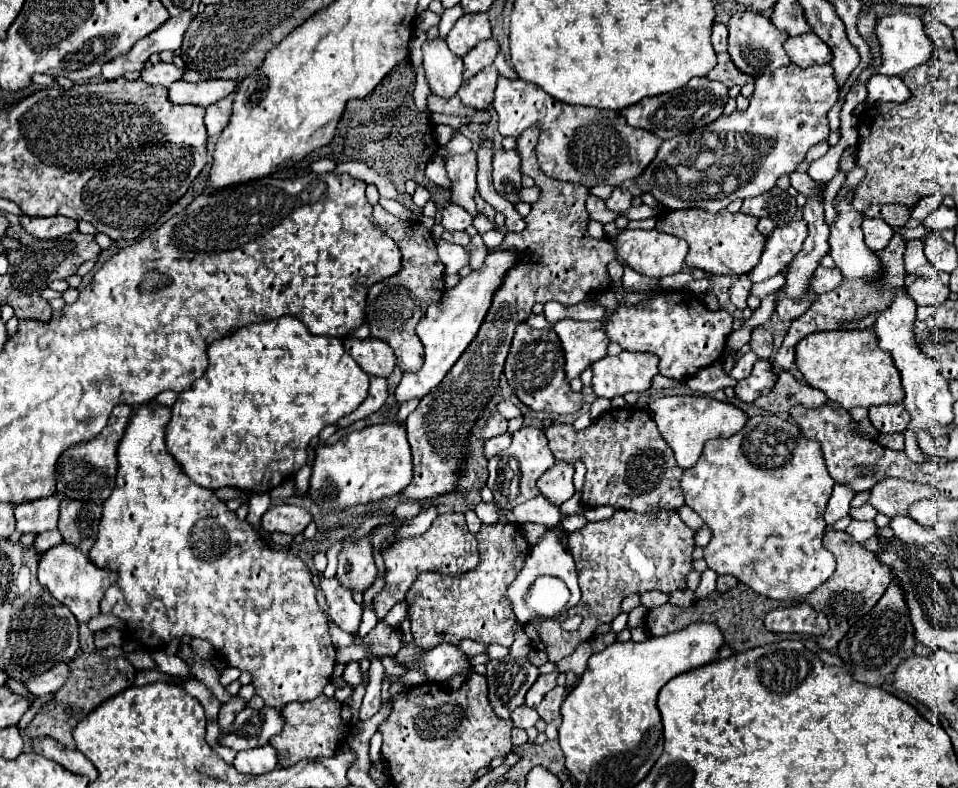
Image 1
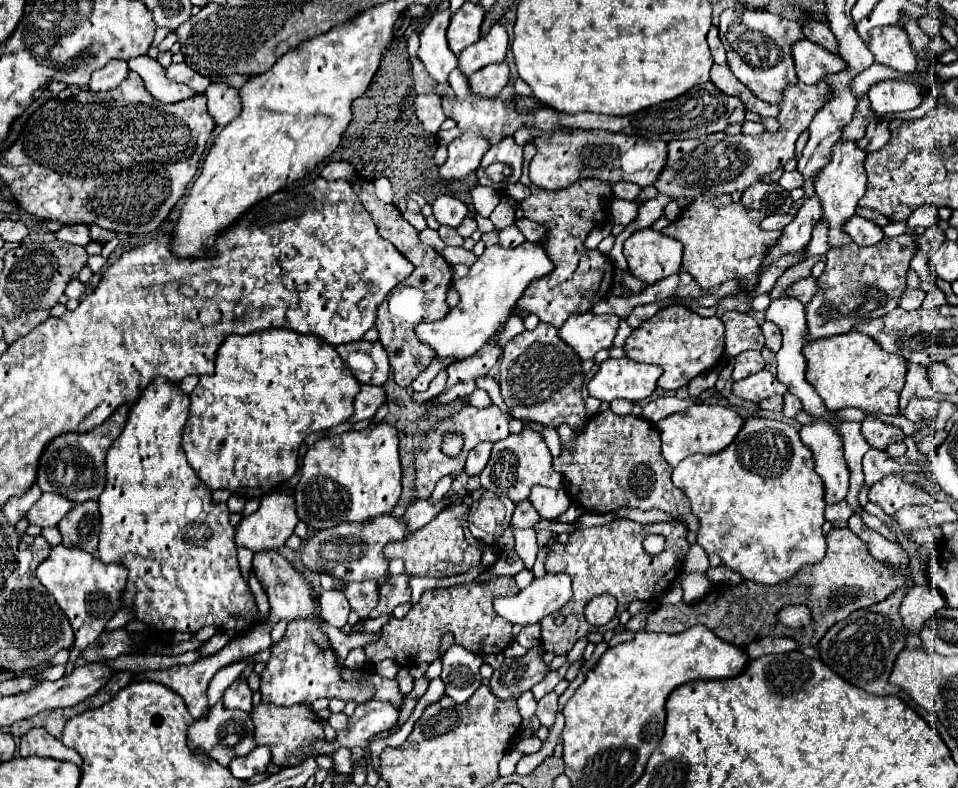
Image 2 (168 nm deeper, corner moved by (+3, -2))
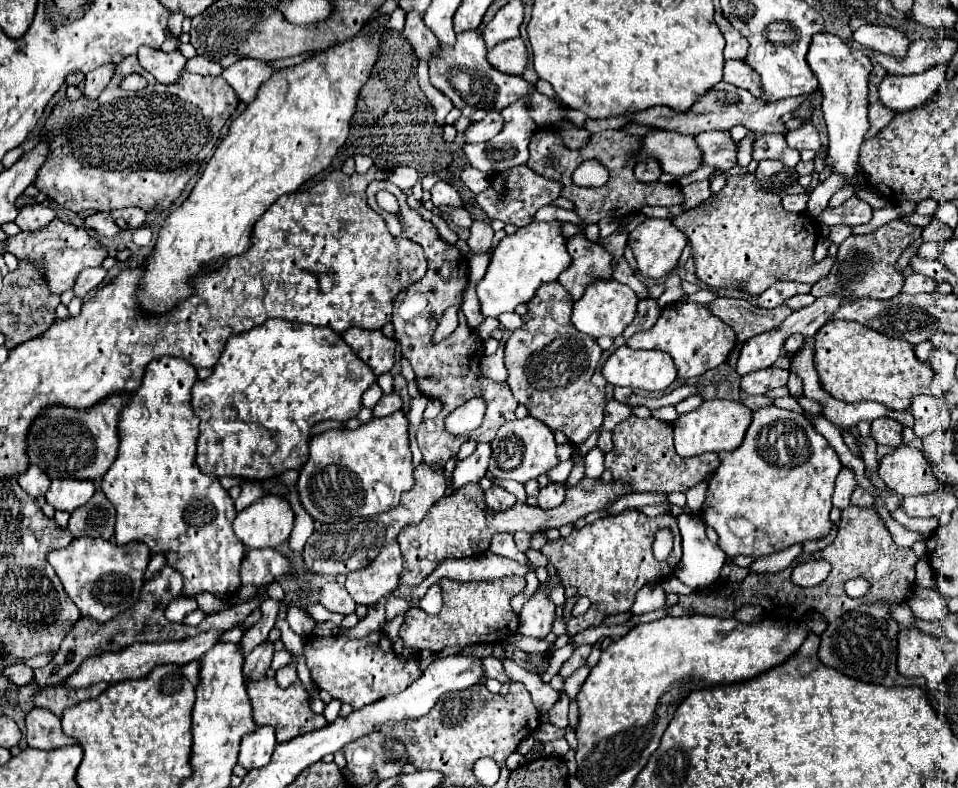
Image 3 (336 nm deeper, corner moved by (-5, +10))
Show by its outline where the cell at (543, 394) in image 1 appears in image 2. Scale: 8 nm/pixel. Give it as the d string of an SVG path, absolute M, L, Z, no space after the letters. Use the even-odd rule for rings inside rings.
M539 322L539 326L531 332L517 334L511 338L501 356L501 396L505 404L511 408L513 416L529 422L541 422L551 428L559 424L569 424L571 430L579 432L587 422L585 402L581 398L583 374L581 374L581 360L577 354L557 336L557 328L551 324Z

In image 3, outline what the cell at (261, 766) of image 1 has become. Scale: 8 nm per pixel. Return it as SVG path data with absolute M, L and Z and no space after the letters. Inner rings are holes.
M261 726L255 732L247 734L241 740L241 748L239 748L239 764L245 766L247 770L253 768L261 768L265 764L269 764L271 754L275 750L275 730L273 726Z

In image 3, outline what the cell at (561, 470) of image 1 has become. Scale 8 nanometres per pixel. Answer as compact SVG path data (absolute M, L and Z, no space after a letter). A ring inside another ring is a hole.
M549 484L545 488L539 490L539 508L541 510L551 510L555 506L559 506L563 500L565 500L565 486L561 484Z

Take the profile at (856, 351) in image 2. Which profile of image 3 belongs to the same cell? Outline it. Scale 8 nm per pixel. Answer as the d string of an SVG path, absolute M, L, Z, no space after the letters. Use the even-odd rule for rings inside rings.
M829 320L815 334L815 370L819 382L827 394L843 402L873 400L889 410L907 410L911 398L917 394L931 394L931 380L935 372L929 372L929 384L919 384L919 366L933 366L931 362L917 360L913 346L901 338L887 338L869 326L845 320Z

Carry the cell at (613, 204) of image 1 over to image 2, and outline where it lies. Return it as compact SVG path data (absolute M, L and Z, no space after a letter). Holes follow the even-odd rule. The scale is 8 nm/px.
M629 182L613 184L613 196L619 200L635 200L639 192L641 192L641 188L637 184L629 184Z

